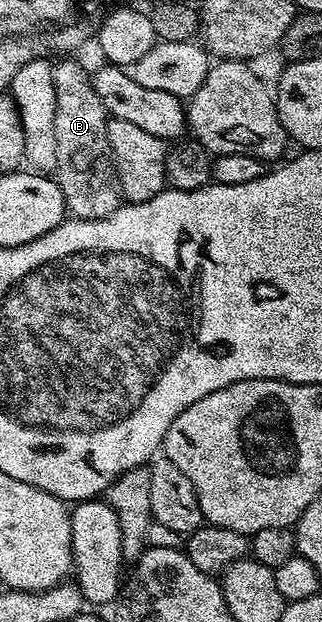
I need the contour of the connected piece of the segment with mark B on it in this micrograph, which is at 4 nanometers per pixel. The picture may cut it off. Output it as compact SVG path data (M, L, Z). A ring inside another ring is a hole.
M74 59L53 62L52 83L56 87L56 169L52 176L66 197L66 208L80 219L112 215L123 204L118 178L108 160L106 122L108 114L96 95L91 74Z

